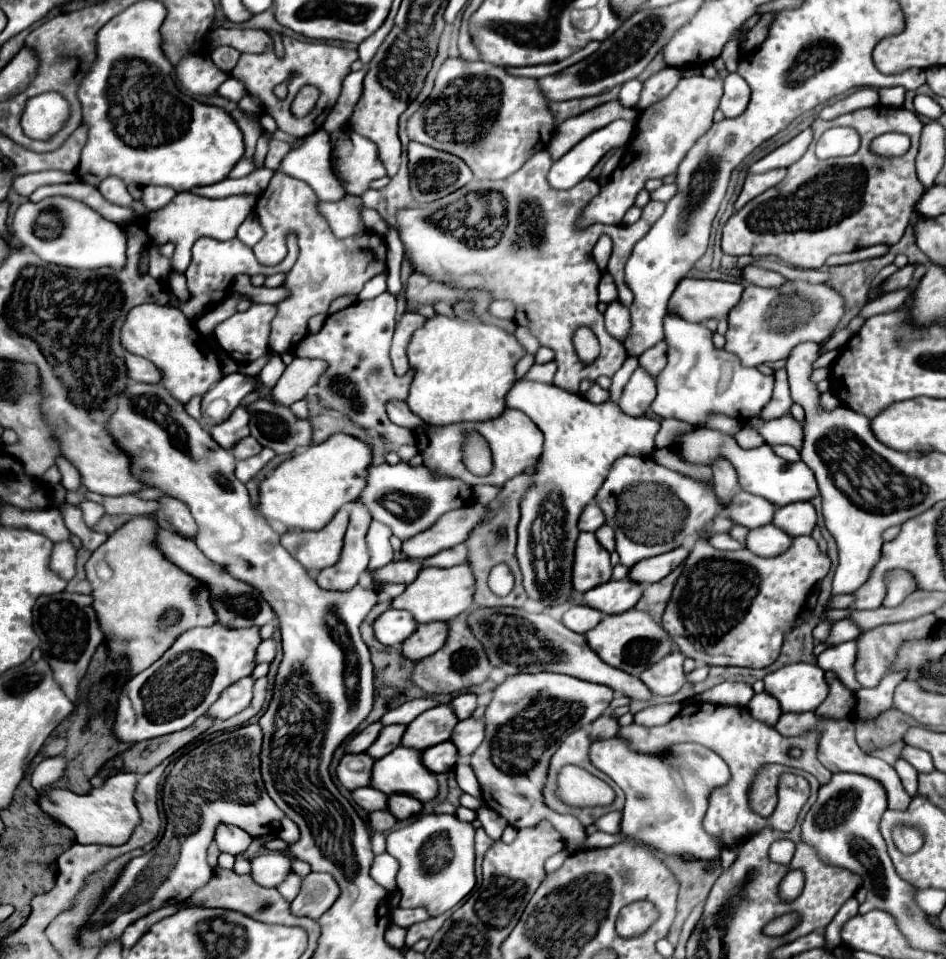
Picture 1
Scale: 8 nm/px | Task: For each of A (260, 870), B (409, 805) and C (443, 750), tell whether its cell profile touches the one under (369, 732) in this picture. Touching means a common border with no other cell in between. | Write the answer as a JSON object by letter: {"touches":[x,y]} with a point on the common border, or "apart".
{"A":"apart","B":"apart","C":"apart"}

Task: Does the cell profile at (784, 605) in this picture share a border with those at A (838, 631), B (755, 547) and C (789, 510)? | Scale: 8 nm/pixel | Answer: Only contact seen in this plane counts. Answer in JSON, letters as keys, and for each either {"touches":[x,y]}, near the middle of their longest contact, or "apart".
{"A":"apart","B":{"touches":[765,556]},"C":{"touches":[801,535]}}

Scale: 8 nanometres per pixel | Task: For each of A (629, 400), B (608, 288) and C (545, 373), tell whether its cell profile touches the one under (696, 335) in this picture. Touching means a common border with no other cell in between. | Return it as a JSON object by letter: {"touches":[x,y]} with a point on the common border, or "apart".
{"A":{"touches":[655,394]},"B":"apart","C":"apart"}

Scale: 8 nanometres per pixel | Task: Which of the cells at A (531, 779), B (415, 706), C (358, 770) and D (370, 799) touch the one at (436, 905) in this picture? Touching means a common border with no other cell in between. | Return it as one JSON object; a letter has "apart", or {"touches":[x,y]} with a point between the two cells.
{"A":"apart","B":"apart","C":"apart","D":"apart"}

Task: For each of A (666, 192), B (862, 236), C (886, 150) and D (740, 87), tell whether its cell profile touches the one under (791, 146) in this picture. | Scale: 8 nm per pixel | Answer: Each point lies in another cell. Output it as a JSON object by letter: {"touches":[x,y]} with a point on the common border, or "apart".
{"A":"apart","B":{"touches":[806,149]},"C":"apart","D":"apart"}

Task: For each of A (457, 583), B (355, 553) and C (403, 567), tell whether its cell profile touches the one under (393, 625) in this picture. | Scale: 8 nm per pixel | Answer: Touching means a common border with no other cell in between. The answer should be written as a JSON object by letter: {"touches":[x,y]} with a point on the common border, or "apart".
{"A":{"touches":[406,611]},"B":"apart","C":"apart"}

